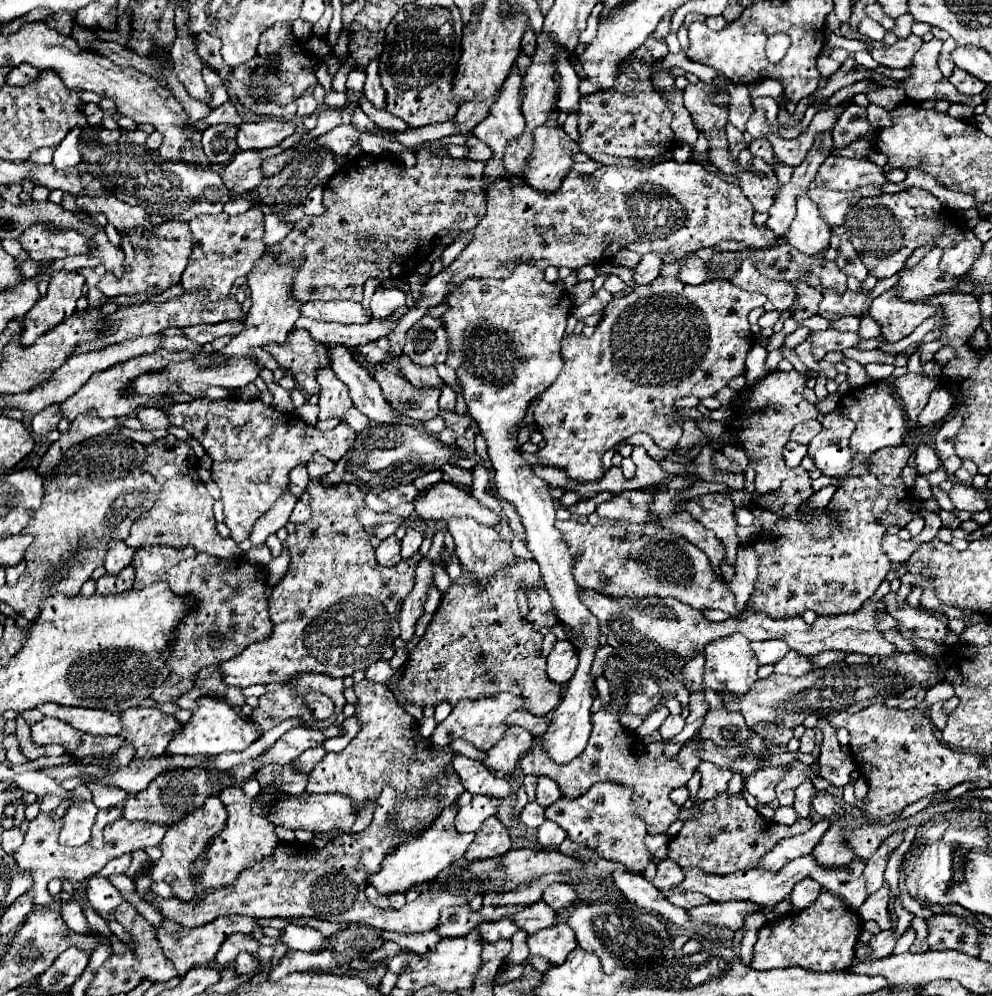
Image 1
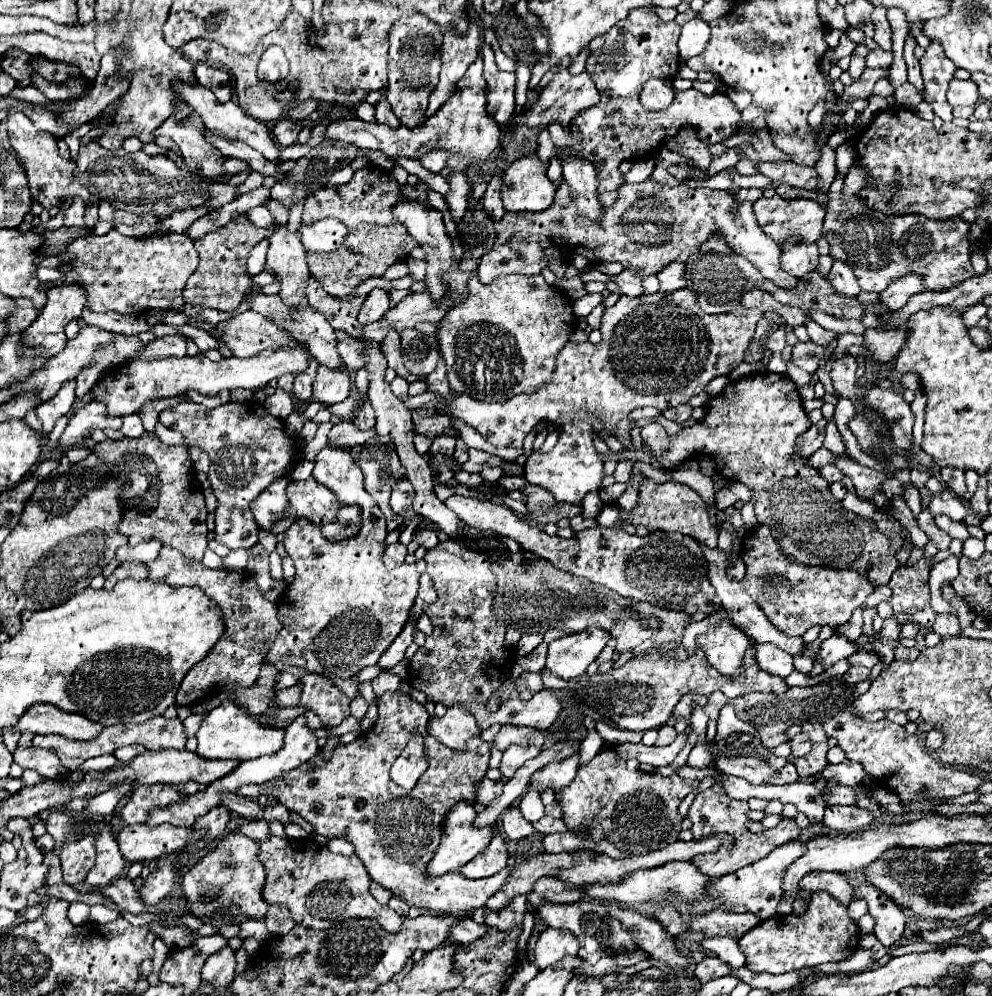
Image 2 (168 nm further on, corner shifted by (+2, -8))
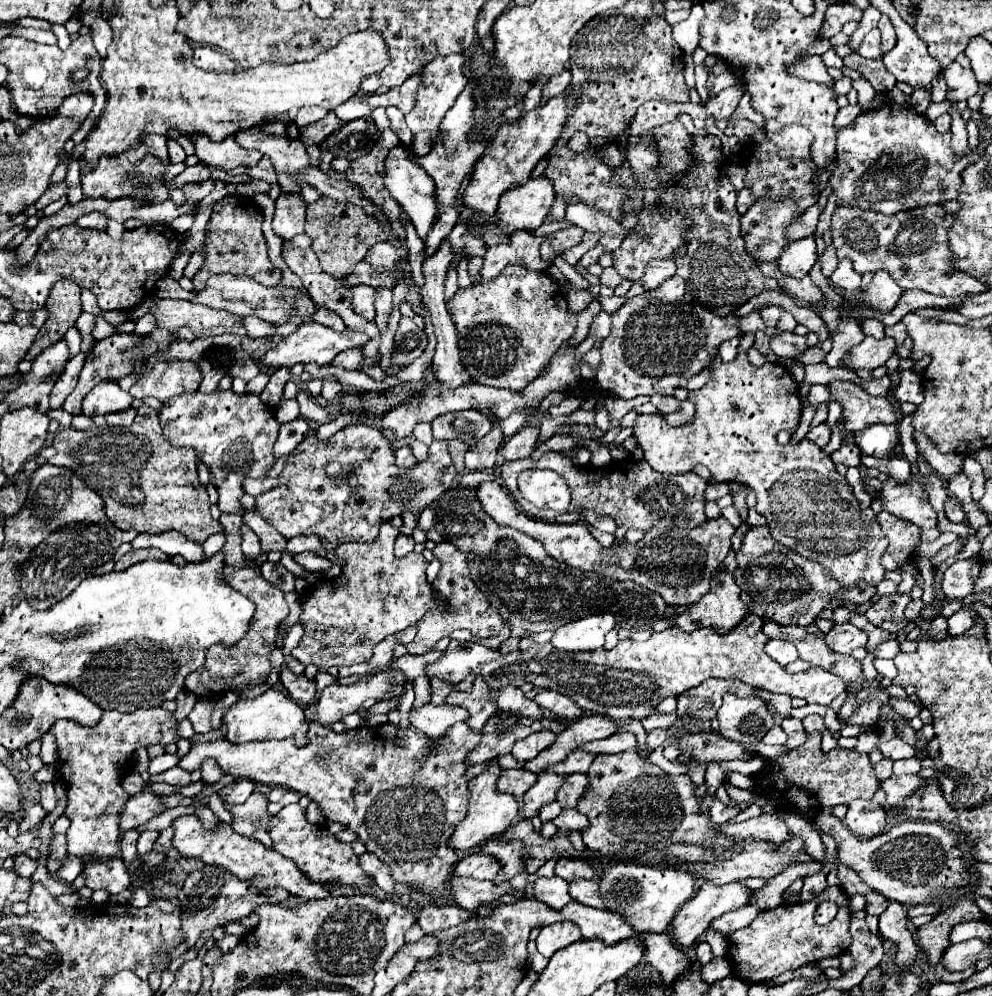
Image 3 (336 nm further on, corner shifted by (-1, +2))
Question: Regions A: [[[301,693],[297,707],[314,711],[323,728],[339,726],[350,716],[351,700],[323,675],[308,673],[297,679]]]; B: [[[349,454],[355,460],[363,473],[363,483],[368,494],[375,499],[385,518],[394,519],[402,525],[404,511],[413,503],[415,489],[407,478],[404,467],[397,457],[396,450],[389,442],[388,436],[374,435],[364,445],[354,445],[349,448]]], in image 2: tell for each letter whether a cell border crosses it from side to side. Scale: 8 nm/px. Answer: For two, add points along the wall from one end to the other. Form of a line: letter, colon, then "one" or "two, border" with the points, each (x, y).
A: one
B: two, border (407, 478), (402, 478), (392, 485), (388, 499), (390, 509), (400, 516)

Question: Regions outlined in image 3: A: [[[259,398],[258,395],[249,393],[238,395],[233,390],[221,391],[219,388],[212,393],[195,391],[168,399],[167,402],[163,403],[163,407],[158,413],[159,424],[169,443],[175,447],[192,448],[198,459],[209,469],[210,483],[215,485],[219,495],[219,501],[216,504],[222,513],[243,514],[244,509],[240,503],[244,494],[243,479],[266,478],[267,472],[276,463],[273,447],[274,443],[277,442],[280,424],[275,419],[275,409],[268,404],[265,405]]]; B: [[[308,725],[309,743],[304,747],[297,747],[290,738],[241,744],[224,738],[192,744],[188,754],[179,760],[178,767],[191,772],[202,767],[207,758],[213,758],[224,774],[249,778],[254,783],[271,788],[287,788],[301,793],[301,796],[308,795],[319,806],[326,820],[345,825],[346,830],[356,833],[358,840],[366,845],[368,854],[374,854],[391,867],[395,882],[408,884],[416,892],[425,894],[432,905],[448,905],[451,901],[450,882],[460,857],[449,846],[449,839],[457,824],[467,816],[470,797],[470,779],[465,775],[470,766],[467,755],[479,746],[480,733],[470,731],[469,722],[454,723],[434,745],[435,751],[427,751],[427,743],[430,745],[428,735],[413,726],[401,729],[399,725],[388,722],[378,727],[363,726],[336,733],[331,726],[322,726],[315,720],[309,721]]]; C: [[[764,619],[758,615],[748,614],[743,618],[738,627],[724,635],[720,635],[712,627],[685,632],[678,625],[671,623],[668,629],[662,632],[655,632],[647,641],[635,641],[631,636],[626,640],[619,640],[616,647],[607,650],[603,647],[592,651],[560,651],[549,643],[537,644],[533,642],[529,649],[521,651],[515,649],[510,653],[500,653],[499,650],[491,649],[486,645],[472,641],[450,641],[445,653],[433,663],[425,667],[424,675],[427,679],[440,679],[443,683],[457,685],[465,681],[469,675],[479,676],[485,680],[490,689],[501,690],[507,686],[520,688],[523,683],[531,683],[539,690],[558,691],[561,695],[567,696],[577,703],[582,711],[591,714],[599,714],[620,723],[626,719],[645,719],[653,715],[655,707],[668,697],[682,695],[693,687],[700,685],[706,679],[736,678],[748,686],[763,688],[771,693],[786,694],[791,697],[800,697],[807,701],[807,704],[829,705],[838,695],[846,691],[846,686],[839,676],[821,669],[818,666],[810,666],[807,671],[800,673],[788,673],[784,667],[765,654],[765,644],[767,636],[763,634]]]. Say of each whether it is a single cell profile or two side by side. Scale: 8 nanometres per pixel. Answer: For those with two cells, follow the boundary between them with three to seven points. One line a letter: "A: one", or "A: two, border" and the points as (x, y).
A: one
B: one
C: one

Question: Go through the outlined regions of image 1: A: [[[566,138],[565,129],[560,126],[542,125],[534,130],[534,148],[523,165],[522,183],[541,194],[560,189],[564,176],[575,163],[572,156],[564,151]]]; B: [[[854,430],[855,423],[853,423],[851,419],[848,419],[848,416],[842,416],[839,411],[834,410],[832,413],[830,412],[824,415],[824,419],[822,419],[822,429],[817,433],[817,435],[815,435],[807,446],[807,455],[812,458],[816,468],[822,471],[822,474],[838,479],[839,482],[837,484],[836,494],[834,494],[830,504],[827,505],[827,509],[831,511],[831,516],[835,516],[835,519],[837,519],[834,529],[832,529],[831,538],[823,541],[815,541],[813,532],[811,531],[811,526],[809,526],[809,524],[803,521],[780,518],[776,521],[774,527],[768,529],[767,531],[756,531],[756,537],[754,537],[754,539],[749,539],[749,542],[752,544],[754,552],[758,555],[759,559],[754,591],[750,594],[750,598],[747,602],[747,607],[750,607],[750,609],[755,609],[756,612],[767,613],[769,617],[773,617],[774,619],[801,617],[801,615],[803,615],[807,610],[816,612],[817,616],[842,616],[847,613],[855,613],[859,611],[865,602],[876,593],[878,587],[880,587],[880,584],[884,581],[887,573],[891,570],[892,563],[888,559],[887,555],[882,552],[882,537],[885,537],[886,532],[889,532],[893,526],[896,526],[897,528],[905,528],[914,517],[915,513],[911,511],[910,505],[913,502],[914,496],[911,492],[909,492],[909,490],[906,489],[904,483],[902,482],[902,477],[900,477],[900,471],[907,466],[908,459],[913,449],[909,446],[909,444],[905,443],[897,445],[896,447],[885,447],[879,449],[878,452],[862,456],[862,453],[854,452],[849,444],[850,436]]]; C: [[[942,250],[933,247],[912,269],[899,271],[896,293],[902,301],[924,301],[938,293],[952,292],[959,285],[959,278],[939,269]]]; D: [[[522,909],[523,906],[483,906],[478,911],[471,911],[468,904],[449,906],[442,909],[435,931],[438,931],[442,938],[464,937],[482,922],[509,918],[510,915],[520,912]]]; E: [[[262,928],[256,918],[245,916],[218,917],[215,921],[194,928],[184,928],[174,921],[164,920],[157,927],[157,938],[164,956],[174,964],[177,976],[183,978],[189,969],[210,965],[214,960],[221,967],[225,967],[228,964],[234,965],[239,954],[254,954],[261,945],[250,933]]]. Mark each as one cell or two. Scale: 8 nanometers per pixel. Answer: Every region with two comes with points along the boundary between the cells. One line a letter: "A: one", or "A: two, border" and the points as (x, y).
A: one
B: one
C: one
D: one
E: two, border (249, 934), (239, 932), (230, 934), (215, 952), (215, 959)

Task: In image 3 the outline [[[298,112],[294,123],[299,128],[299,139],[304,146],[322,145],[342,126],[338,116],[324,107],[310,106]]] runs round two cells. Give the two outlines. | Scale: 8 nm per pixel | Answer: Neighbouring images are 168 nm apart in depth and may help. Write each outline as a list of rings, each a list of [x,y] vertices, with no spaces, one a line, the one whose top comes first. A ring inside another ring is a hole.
[[[310,106],[302,108],[298,111],[297,117],[294,120],[295,125],[300,128],[305,125],[309,125],[314,121],[319,121],[327,115],[328,110],[325,110],[324,107]]]
[[[328,111],[327,115],[319,121],[314,121],[299,128],[299,139],[304,146],[322,145],[327,138],[342,126],[341,120],[333,111]]]

